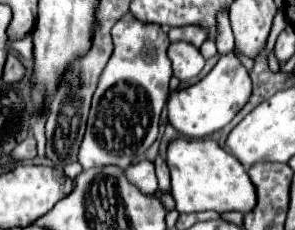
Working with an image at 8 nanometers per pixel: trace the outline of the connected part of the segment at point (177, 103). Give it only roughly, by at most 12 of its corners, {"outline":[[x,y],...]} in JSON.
{"outline":[[234,53],[204,79],[168,93],[168,123],[208,137],[250,99]]}

